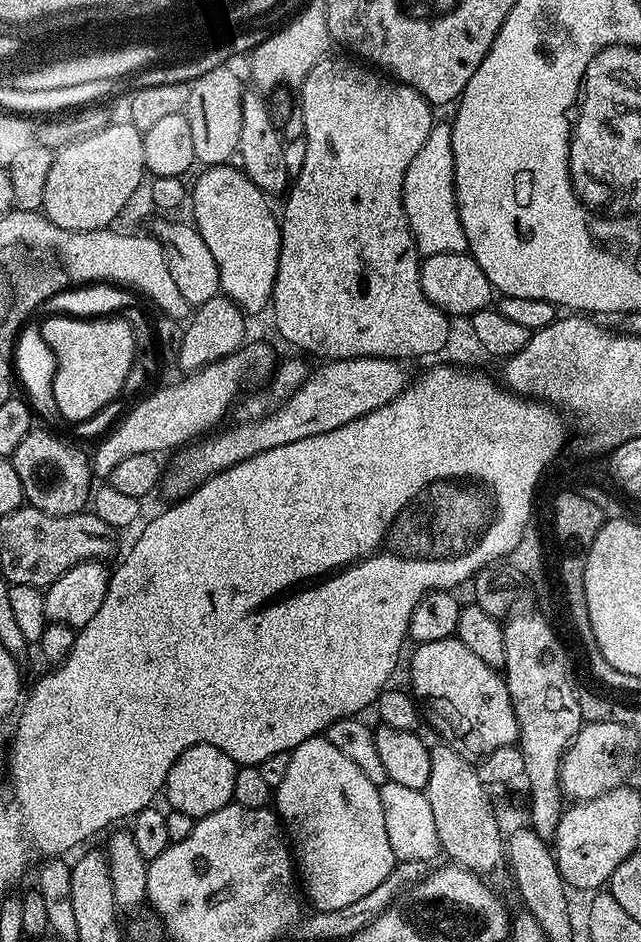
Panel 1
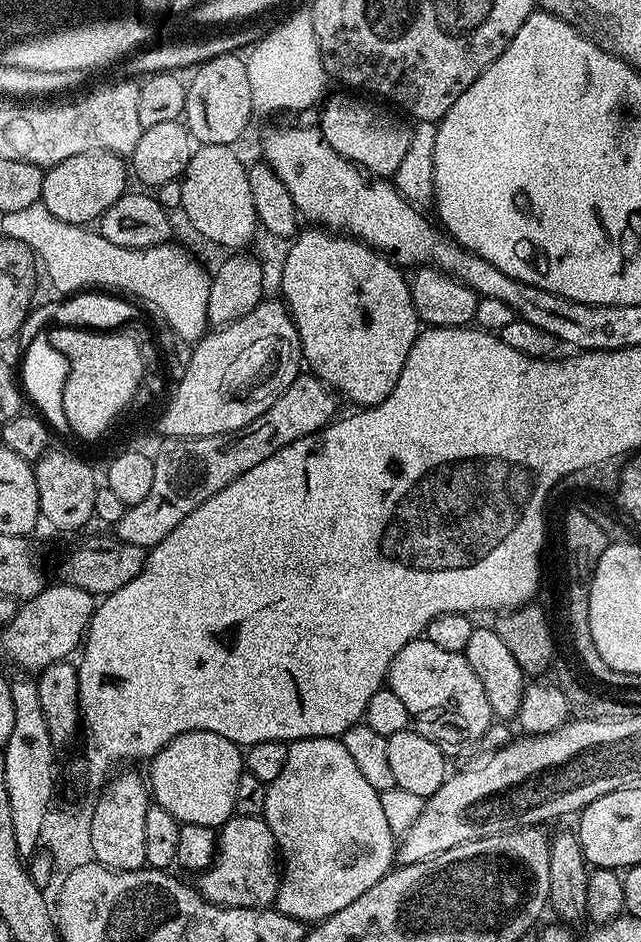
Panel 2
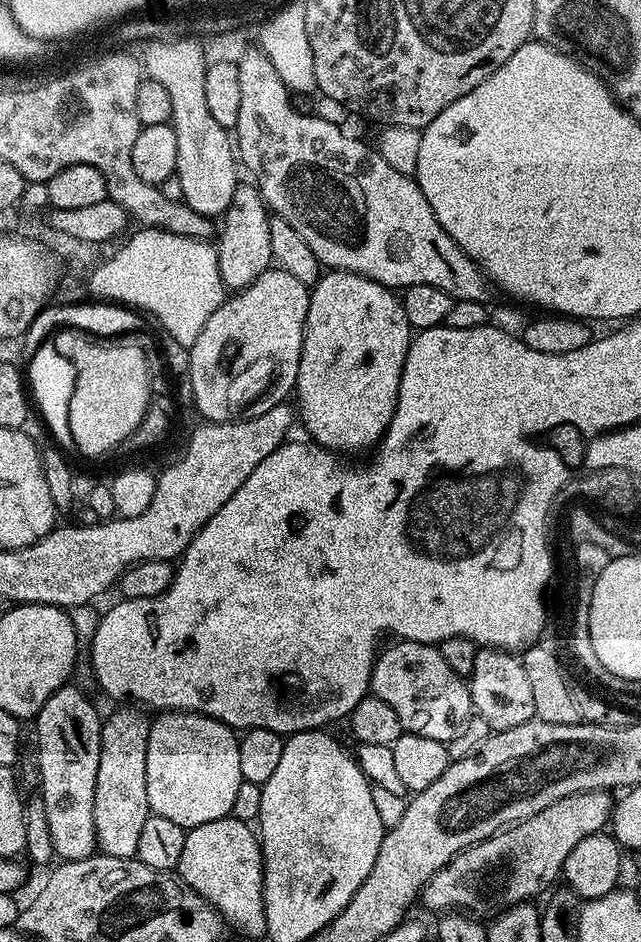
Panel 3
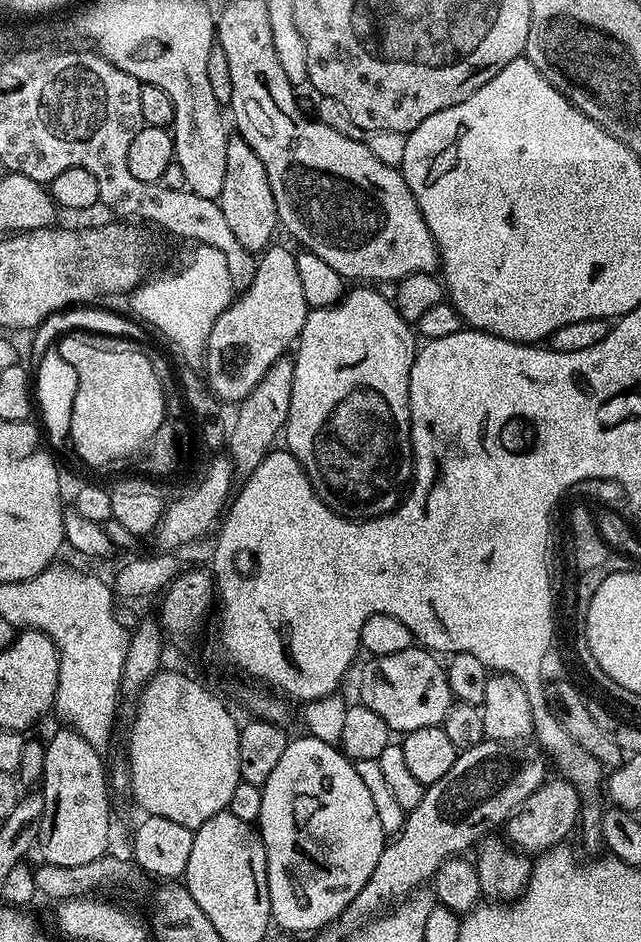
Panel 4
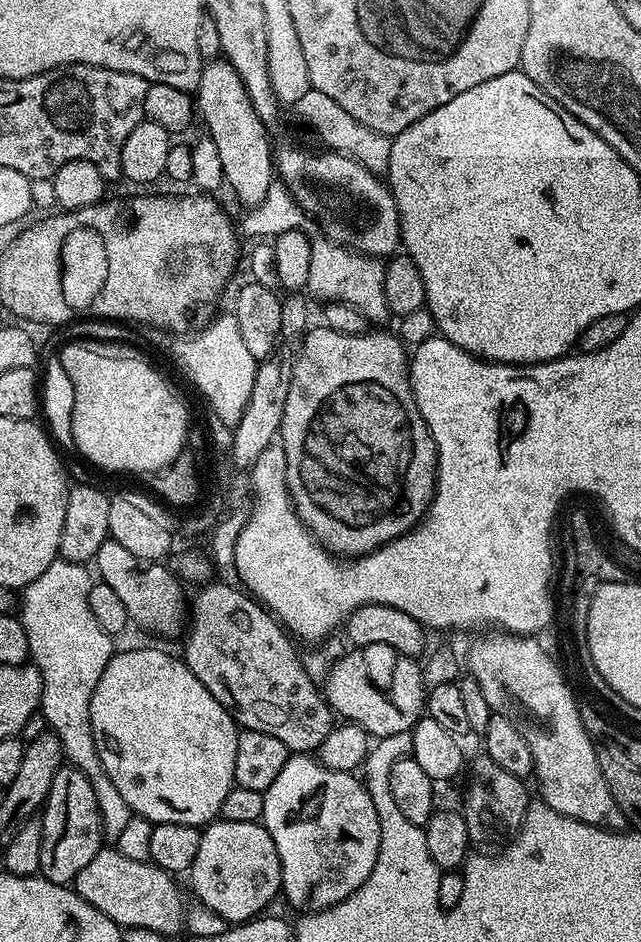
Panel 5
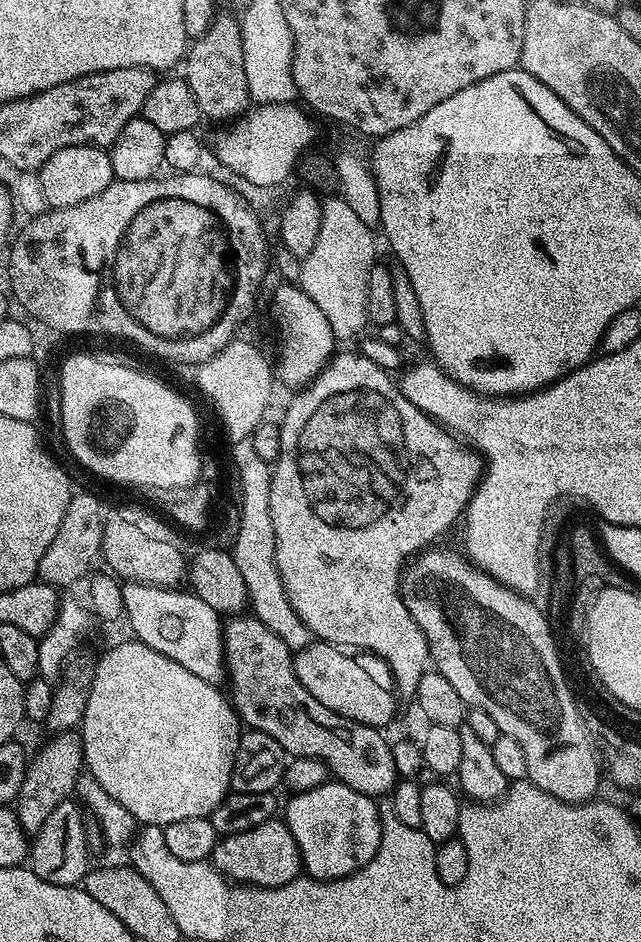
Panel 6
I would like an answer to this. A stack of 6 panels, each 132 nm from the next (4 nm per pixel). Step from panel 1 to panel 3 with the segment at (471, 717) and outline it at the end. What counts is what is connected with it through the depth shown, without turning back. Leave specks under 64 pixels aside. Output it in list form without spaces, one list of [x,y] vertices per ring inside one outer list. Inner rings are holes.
[[[400,640],[392,643],[396,644],[390,645],[385,652],[383,649],[373,663],[371,695],[382,698],[382,702],[387,702],[393,708],[405,732],[413,732],[422,738],[434,738],[445,742],[452,740],[463,730],[465,722],[474,714],[467,679],[450,670],[446,658],[442,658],[439,647],[420,644],[416,640]]]

